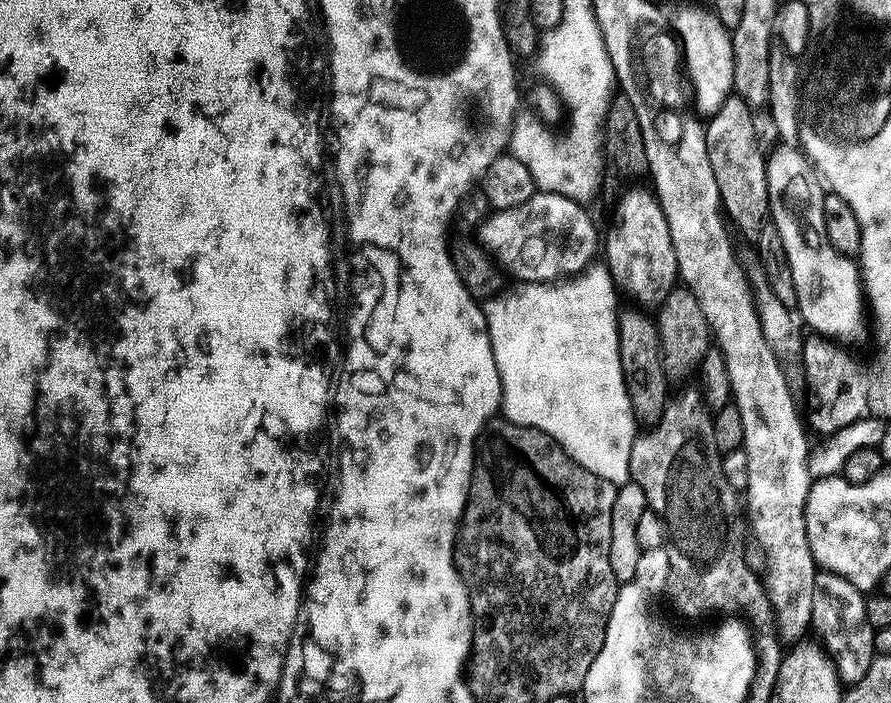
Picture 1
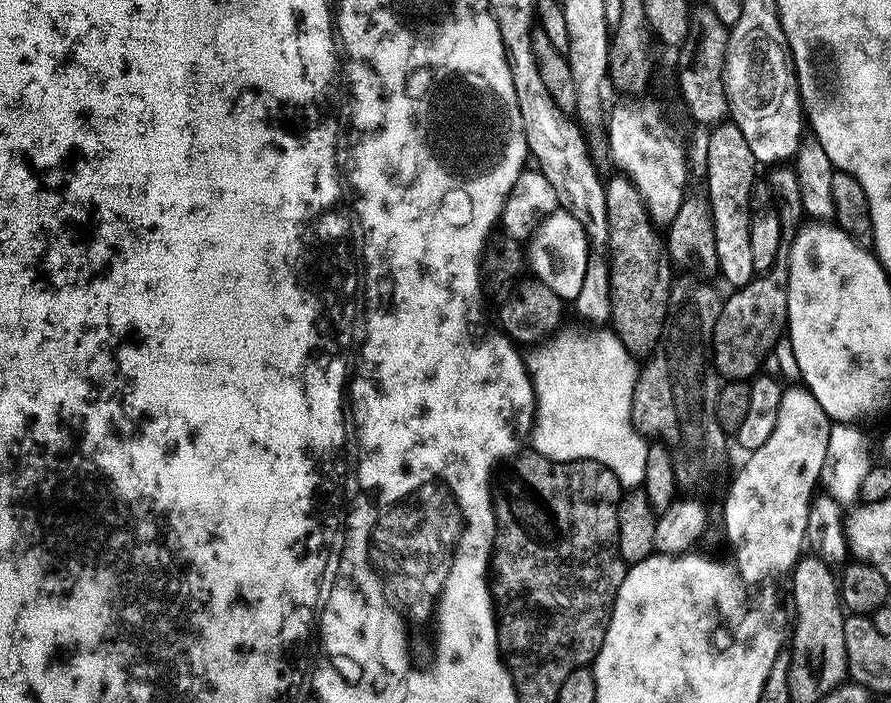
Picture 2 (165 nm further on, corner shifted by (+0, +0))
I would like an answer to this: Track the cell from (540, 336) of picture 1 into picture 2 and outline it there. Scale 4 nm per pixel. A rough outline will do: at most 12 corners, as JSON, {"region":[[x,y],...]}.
{"region":[[562,328],[526,360],[531,447],[641,487],[637,361]]}

